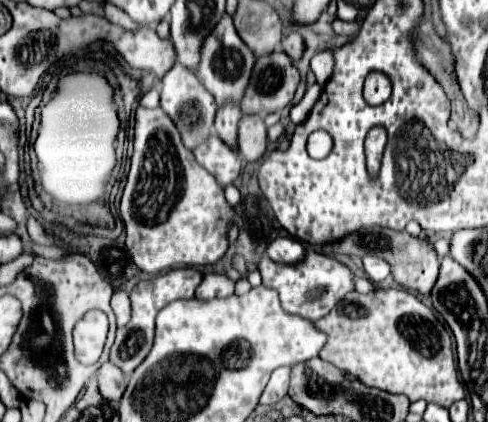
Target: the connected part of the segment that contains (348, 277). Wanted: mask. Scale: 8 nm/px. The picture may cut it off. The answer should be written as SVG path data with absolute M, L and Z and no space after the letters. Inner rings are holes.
M306 251L306 257L298 263L284 265L284 263L274 263L268 257L260 259L258 265L262 273L262 283L266 287L274 287L280 295L282 309L294 315L300 315L308 321L316 321L332 311L332 307L350 291L354 291L354 273L340 261L316 253L316 251Z

